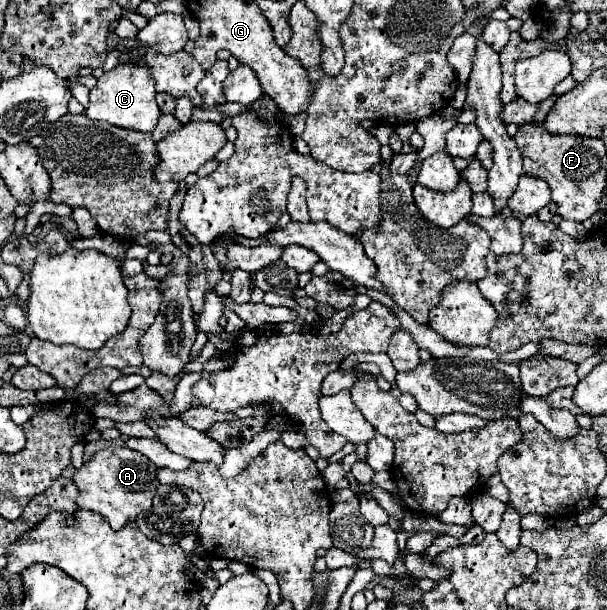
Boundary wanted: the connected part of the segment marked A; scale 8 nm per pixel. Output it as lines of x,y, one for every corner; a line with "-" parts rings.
111,446
99,450
87,464
83,464
73,474
73,482
79,488
79,508
103,516
113,530
123,528
127,522
133,522
141,512
147,512
147,508
151,508
151,500
159,484
157,466
127,446

